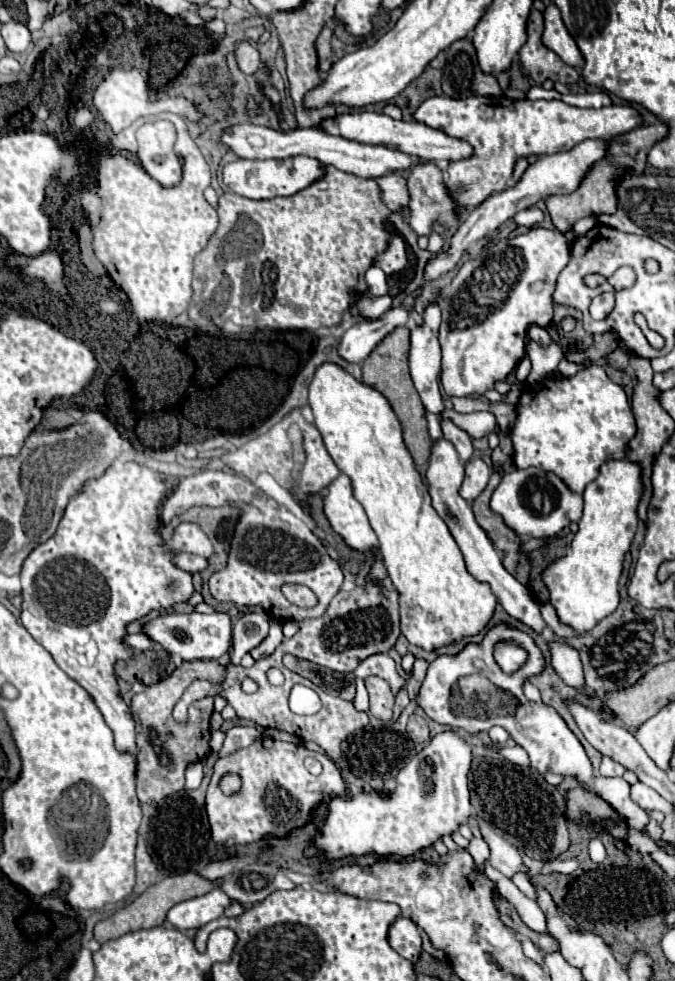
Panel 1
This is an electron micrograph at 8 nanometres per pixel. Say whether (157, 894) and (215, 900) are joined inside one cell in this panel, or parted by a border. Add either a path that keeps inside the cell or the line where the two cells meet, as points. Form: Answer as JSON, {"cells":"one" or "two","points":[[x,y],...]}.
{"cells":"two","points":[[166,923],[166,915],[174,905],[209,893],[212,889],[219,888]]}

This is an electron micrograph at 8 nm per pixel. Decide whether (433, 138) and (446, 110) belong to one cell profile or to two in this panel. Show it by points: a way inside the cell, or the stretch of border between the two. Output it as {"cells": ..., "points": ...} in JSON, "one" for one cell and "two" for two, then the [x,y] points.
{"cells":"two","points":[[413,120],[421,121],[434,129],[440,129],[440,131],[444,131],[444,133],[452,137],[463,139],[472,145],[473,148]]}

